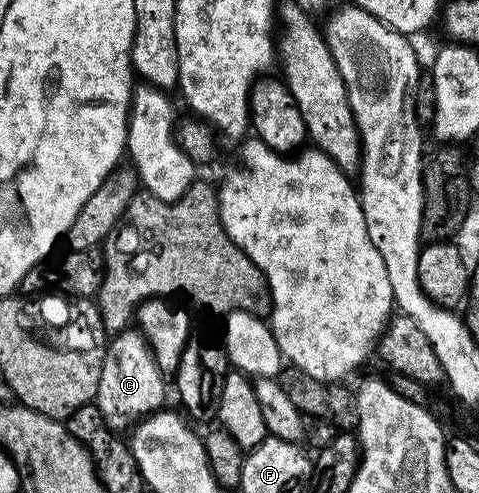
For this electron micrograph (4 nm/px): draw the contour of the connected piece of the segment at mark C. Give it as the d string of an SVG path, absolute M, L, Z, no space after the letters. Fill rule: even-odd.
M119 334L113 335L102 361L96 405L110 429L122 432L125 426L133 427L141 415L153 413L165 405L164 382L165 377L156 368L154 356L143 337L121 338Z

